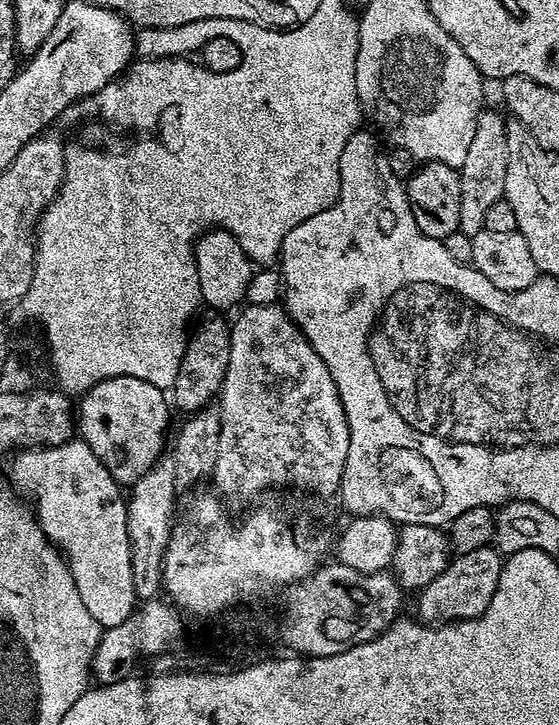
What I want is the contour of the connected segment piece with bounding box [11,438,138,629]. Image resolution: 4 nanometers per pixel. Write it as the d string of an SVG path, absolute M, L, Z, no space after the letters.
M73 438L64 444L49 448L37 446L20 450L15 455L12 460L11 487L17 497L27 501L40 523L40 528L67 560L68 569L74 578L74 586L86 605L86 610L94 614L101 629L122 626L122 622L126 622L126 618L130 618L132 611L138 607L138 597L134 588L128 501L123 495L120 497L121 485L116 483L110 470L83 438Z

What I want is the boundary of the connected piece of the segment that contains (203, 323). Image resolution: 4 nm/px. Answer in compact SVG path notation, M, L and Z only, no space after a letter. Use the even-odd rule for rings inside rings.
M208 308L203 312L195 319L189 331L186 350L182 356L182 366L178 366L178 378L174 378L170 389L171 403L175 407L177 404L184 414L197 412L211 405L224 386L225 374L230 362L229 321L227 318L225 320L223 317L225 315L217 309Z

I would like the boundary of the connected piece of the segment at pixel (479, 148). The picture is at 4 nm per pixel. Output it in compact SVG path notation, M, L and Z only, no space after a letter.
M481 111L474 138L470 142L470 151L466 154L466 162L458 169L462 186L462 206L458 206L460 231L472 237L484 228L488 207L493 202L504 199L506 186L506 130L505 117L496 112Z

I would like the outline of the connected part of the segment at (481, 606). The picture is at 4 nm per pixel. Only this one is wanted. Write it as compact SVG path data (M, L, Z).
M492 546L453 555L446 570L442 570L442 574L438 574L430 586L419 589L419 619L424 622L476 619L483 614L486 606L490 606L490 598L494 598L494 590L498 590L498 578L504 567L506 564L501 553Z

